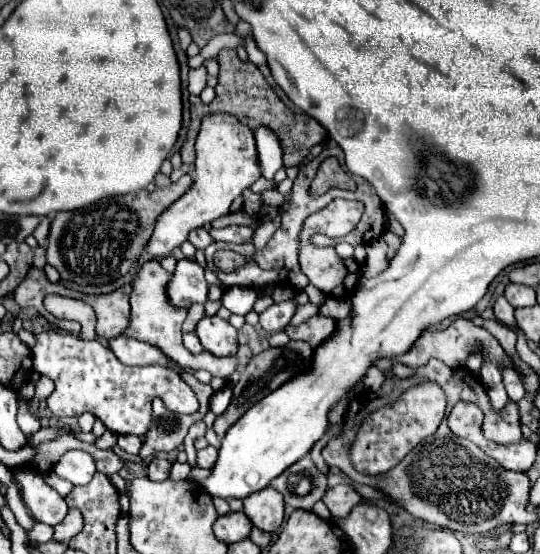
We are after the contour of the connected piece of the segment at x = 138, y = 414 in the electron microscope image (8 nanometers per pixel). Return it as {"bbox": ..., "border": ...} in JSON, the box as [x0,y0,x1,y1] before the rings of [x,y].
{"bbox":[33,330,199,436],"border":[[[61,330],[35,334],[33,368],[37,374],[55,382],[55,390],[47,398],[47,406],[55,416],[81,416],[83,412],[91,412],[113,434],[145,436],[151,428],[151,400],[155,397],[162,399],[174,414],[194,413],[199,407],[195,392],[191,392],[177,372],[171,372],[159,364],[121,364],[99,340],[81,340],[75,334]]]}

